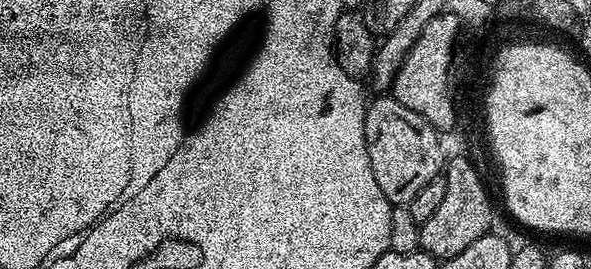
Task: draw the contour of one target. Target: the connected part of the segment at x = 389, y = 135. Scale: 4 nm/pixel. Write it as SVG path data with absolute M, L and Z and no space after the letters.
M378 94L366 106L364 134L368 146L368 162L372 162L372 174L376 174L376 186L392 206L409 206L412 198L432 182L432 178L443 175L444 155L438 141L439 129L433 128L416 110L408 110L393 95Z

